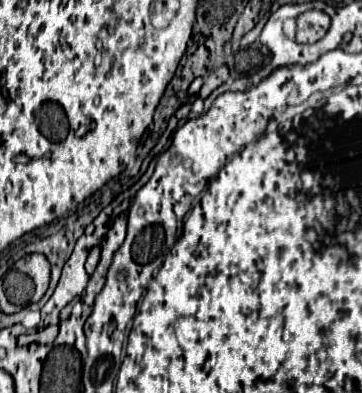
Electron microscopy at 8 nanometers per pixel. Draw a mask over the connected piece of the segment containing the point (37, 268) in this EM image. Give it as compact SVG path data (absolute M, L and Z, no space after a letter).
M32 253L24 259L20 259L16 263L16 269L26 273L28 277L32 277L32 281L36 285L36 291L32 295L32 303L38 303L40 297L46 293L48 283L50 283L50 263L48 263L48 259L40 253Z

